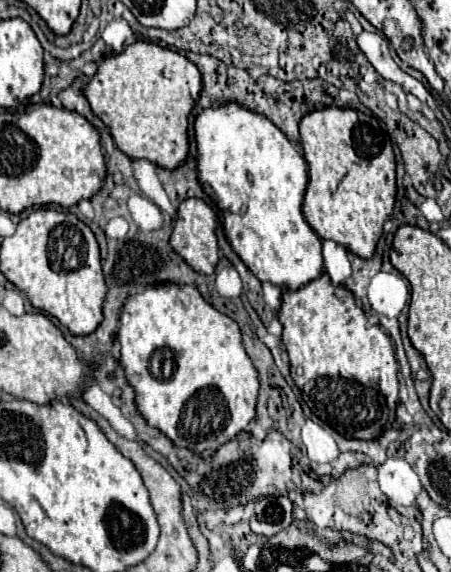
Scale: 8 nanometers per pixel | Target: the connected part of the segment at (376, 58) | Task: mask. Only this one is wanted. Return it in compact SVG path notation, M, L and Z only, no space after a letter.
M362 31L358 35L358 47L362 49L362 53L368 57L368 61L372 63L372 67L384 77L384 79L390 79L394 83L398 83L404 91L416 95L422 103L426 103L428 99L428 89L424 87L424 83L420 83L418 79L410 77L406 71L402 71L394 59L390 57L388 53L388 43L384 37L376 35L376 33L368 33L368 31Z

